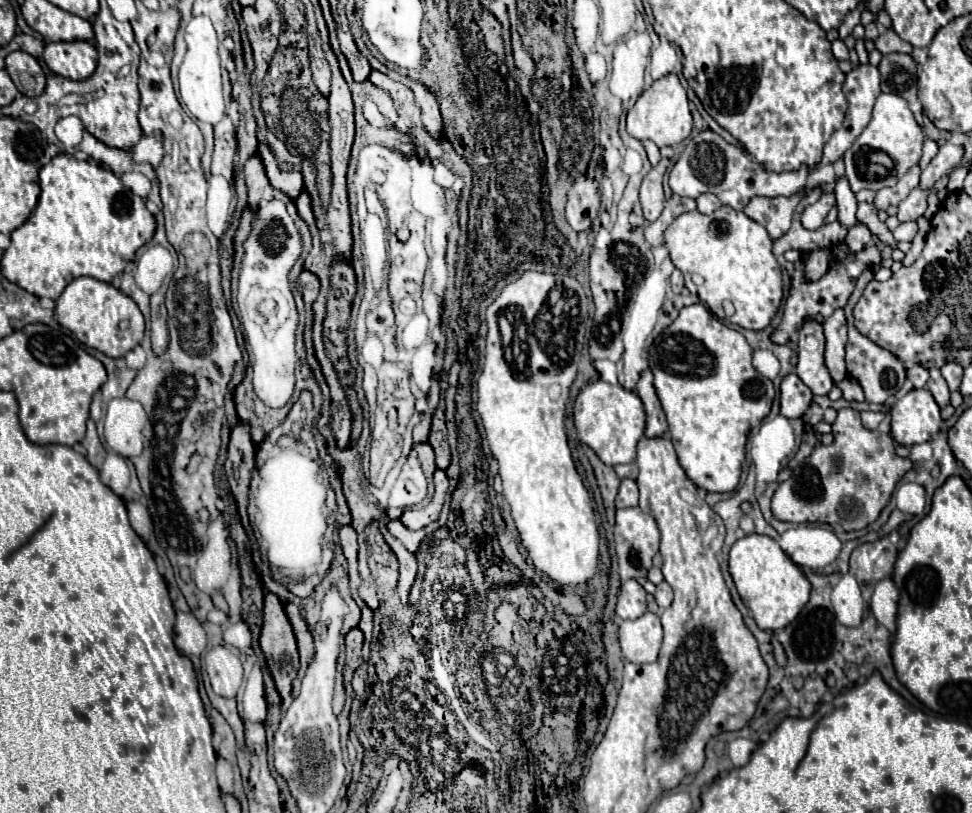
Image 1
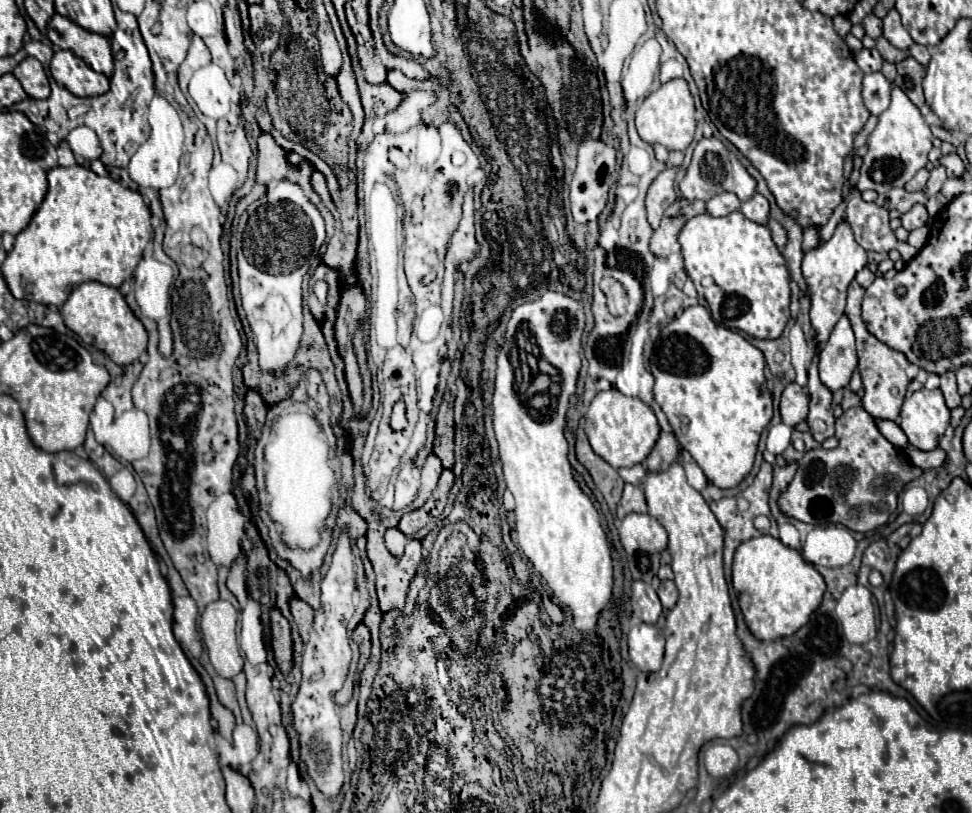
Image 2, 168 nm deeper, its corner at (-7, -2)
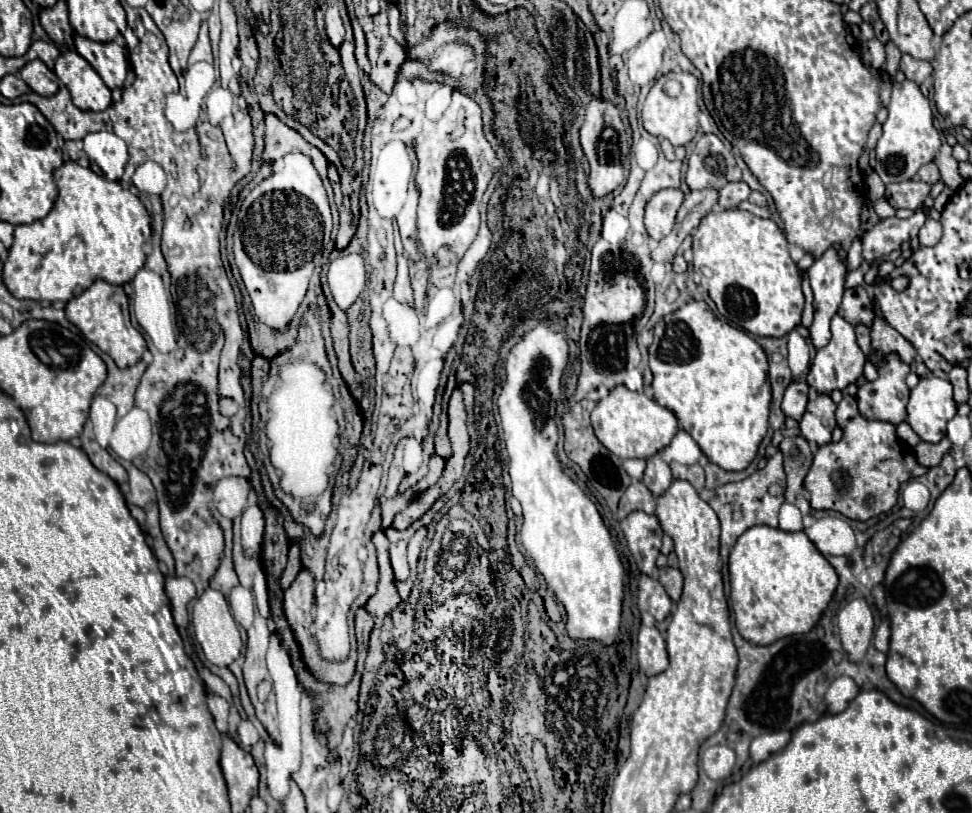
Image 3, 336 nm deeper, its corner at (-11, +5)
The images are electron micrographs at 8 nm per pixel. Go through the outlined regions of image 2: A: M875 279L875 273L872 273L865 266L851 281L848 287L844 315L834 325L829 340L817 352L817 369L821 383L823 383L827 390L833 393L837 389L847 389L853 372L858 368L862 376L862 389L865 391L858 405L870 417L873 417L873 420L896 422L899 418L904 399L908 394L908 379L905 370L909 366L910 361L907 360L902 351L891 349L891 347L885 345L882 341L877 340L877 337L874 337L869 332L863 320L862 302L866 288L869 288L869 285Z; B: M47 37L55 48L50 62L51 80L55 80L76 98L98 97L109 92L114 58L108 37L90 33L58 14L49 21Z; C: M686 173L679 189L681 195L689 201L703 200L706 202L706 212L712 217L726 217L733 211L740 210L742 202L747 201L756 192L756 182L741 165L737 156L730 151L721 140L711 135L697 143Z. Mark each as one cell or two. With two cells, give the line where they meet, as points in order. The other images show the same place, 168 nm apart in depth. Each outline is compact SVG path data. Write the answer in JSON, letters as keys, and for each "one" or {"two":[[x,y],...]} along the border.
{"A":{"two":[[845,314],[854,335],[858,367]]},"B":{"two":[[55,49],[66,49],[74,52],[90,68],[96,72],[103,73],[109,78]]},"C":{"two":[[705,201],[719,192],[730,191],[741,202]]}}

